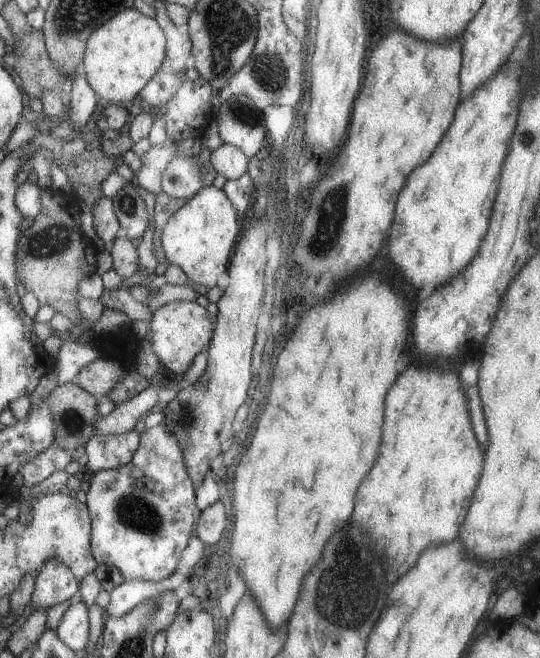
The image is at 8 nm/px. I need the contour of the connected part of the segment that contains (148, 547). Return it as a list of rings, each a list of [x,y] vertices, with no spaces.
[[[161,423],[140,436],[140,445],[128,464],[96,472],[91,477],[86,503],[91,515],[91,552],[98,563],[116,566],[125,580],[162,581],[176,570],[192,536],[196,522],[194,486],[184,464],[184,452],[170,428]]]

